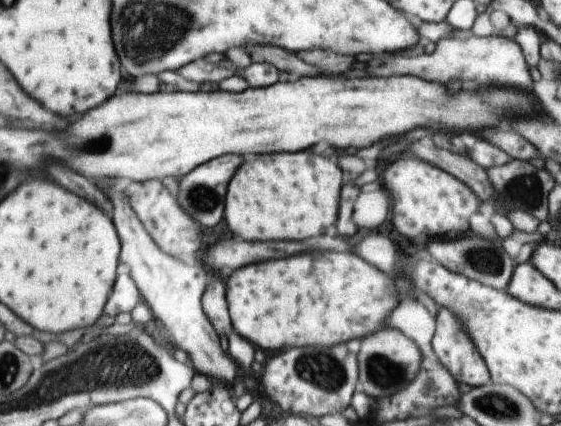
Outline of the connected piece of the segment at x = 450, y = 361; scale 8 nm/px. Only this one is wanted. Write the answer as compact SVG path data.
M439 307L435 314L431 348L456 381L466 383L471 388L491 381L474 343L460 329L460 321L454 317L454 313L446 307Z

